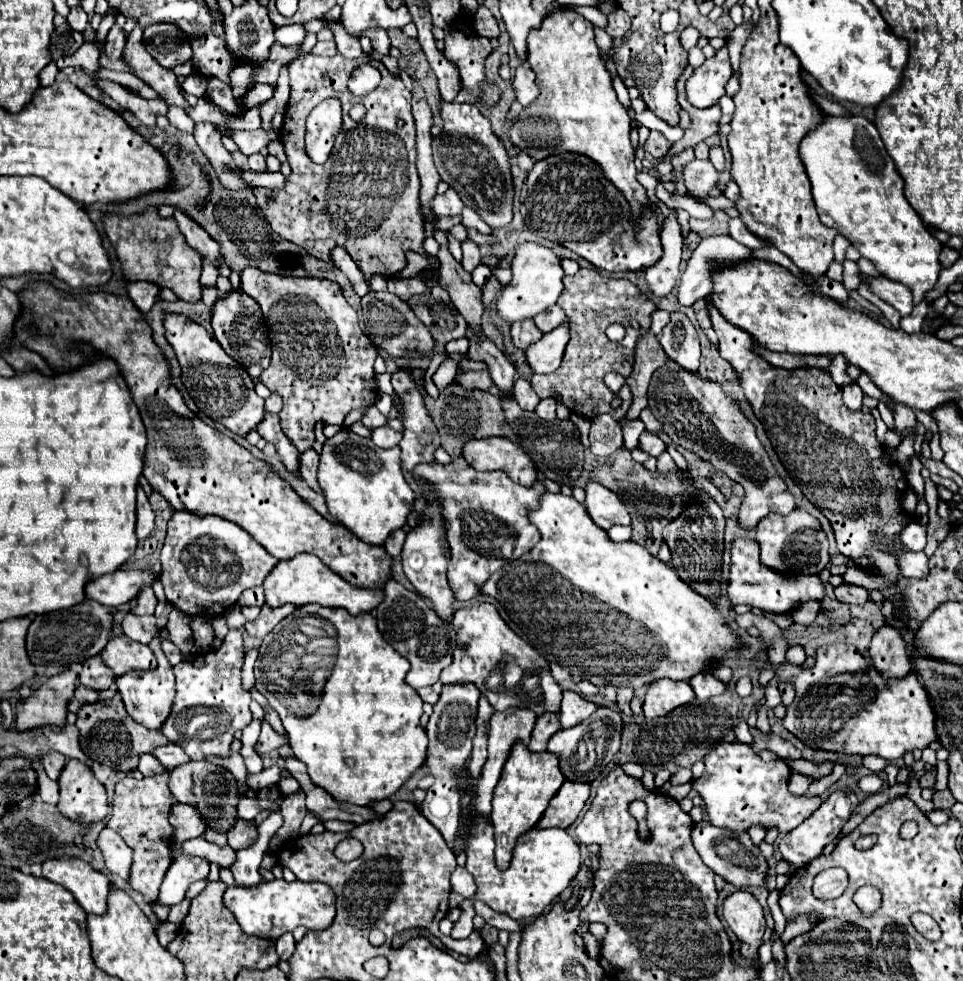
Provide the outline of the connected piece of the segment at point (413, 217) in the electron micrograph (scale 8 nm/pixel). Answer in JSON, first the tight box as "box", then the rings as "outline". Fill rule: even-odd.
{"box":[255,54,425,278],"outline":[[[307,54],[289,64],[289,76],[291,98],[285,110],[285,122],[279,130],[279,138],[285,146],[285,154],[293,172],[287,178],[287,186],[283,190],[275,190],[273,200],[267,200],[267,194],[263,196],[265,188],[255,192],[259,208],[281,238],[299,244],[309,254],[329,262],[329,250],[343,246],[357,262],[365,278],[371,278],[373,274],[387,278],[395,276],[405,266],[407,250],[425,254],[421,246],[425,234],[423,216],[419,214],[419,176],[415,168],[415,124],[411,114],[411,92],[403,86],[401,80],[393,78],[379,60],[371,60],[367,54],[357,60],[345,60],[339,54],[333,58]],[[371,62],[383,76],[379,88],[367,96],[353,96],[347,90],[351,72],[357,66]],[[323,72],[329,74],[329,80],[321,78]],[[333,96],[337,96],[337,100],[343,104],[343,130],[335,140],[331,158],[325,164],[315,164],[303,146],[305,120],[321,100]],[[353,104],[363,104],[367,108],[367,116],[359,124],[355,124],[347,114]],[[397,120],[403,120],[401,128],[397,126]],[[357,172],[371,172],[371,188],[381,184],[381,194],[363,194],[363,176]],[[331,178],[339,180],[343,190],[357,190],[361,194],[329,194]],[[361,250],[375,250],[377,256],[367,258],[365,266],[361,266]]]}

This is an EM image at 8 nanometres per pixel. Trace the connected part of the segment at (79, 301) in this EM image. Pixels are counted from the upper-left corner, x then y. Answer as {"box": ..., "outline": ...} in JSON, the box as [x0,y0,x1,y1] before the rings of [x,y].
{"box":[15,286,391,590],"outline":[[[47,286],[47,294],[37,292],[35,288],[25,288],[19,292],[21,298],[21,314],[15,320],[15,336],[17,340],[29,348],[39,352],[53,370],[71,370],[85,364],[85,358],[79,352],[71,352],[71,344],[77,340],[89,342],[97,352],[111,356],[125,378],[131,396],[141,412],[143,424],[147,428],[147,452],[145,452],[145,468],[143,476],[149,480],[155,492],[159,492],[175,510],[189,510],[193,514],[205,516],[215,514],[225,520],[239,524],[247,530],[271,556],[277,560],[289,560],[299,552],[311,552],[319,560],[323,560],[333,572],[337,572],[343,580],[359,588],[381,590],[391,576],[391,556],[385,552],[385,546],[365,544],[355,538],[345,526],[325,520],[309,502],[305,502],[265,460],[255,458],[247,448],[239,446],[235,440],[225,436],[223,432],[211,428],[201,418],[197,418],[187,404],[183,402],[179,390],[171,384],[169,366],[161,350],[151,338],[151,328],[145,322],[145,316],[133,304],[131,298],[115,296],[107,292],[91,292],[91,294],[59,294],[51,286]]]}

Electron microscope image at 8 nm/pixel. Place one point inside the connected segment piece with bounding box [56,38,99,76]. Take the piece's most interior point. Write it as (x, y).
(87, 57)

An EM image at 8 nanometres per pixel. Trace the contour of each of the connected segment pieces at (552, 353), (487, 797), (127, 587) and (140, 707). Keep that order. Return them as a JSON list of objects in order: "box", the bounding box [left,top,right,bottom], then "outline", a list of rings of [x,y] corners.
[{"box":[525,320,569,374],"outline":[[[569,320],[553,328],[553,332],[543,334],[539,342],[531,344],[525,350],[527,362],[537,374],[549,374],[559,368],[567,342],[569,342]]]},{"box":[473,708,537,816],"outline":[[[509,708],[509,712],[495,712],[491,716],[491,722],[489,722],[489,758],[483,766],[483,774],[481,778],[477,780],[477,798],[475,798],[475,804],[473,808],[483,814],[483,816],[489,816],[491,812],[491,798],[493,798],[493,790],[499,782],[499,776],[501,776],[501,768],[509,756],[509,750],[511,746],[521,740],[523,744],[529,744],[529,736],[531,736],[531,730],[533,730],[533,724],[535,724],[537,716],[533,716],[533,712],[529,712],[529,708]]]},{"box":[85,570,155,608],"outline":[[[117,570],[97,580],[87,582],[85,598],[95,600],[107,608],[117,608],[139,594],[143,584],[153,584],[155,574],[151,570]]]},{"box":[115,636,175,730],"outline":[[[155,636],[149,646],[155,652],[155,658],[159,662],[157,668],[153,672],[127,672],[125,676],[117,676],[115,684],[123,698],[127,714],[133,720],[137,720],[139,724],[143,724],[151,730],[159,730],[161,724],[165,722],[165,718],[169,716],[169,710],[175,700],[175,680],[173,680],[173,666],[169,664],[169,660],[165,658],[165,654],[161,650],[161,636]]]}]

